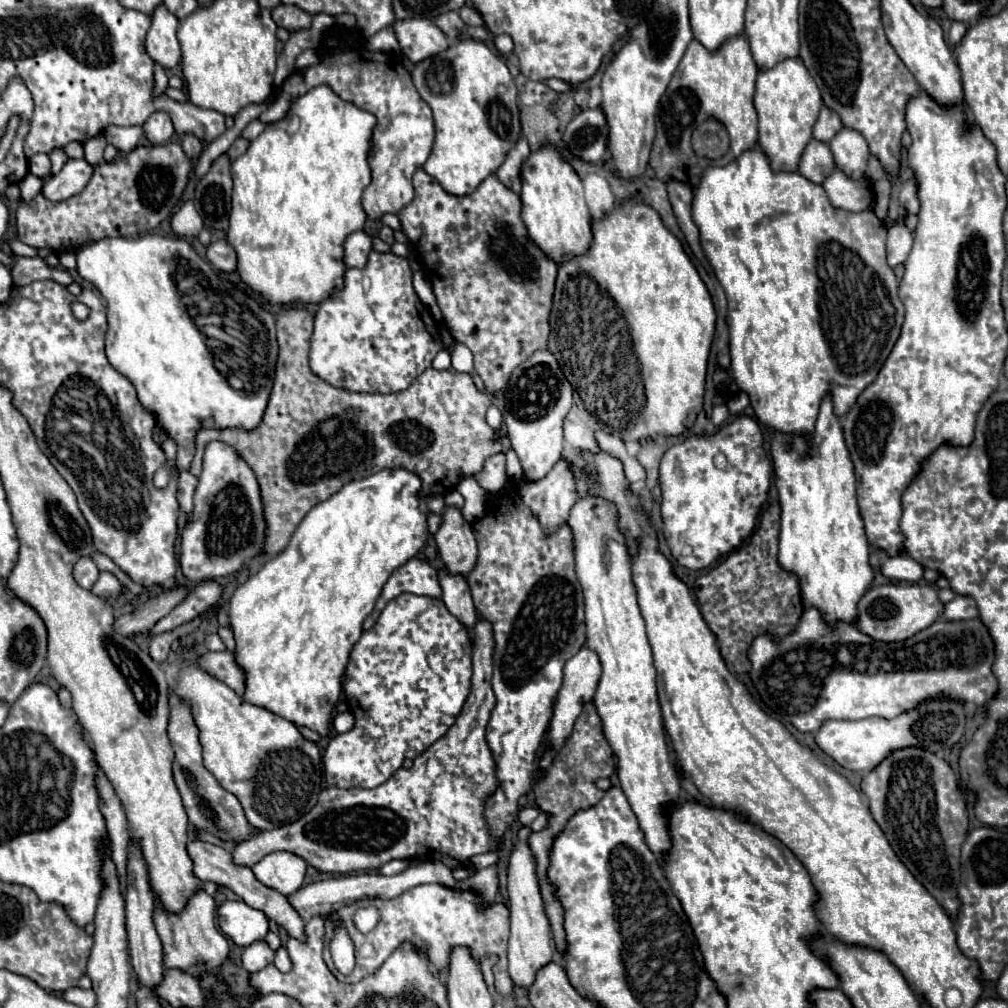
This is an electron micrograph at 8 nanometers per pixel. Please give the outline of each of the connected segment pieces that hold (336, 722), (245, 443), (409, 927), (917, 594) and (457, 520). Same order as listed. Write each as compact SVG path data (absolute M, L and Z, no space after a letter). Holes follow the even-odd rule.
M337 713L335 717L333 717L333 729L337 731L337 733L345 733L345 731L349 731L351 727L353 727L353 723L355 723L355 719L353 719L353 715L351 713Z
M287 309L277 315L279 359L275 367L271 399L263 421L255 431L203 429L197 435L197 453L189 467L195 477L201 475L203 453L209 441L225 441L225 445L237 449L237 455L245 459L245 463L257 475L267 519L265 545L277 545L277 553L287 547L289 537L295 533L305 513L309 513L309 509L319 501L329 499L349 481L369 477L373 473L379 473L381 469L407 469L421 479L421 495L447 495L463 477L479 473L481 465L485 465L485 457L501 453L497 433L485 421L485 413L491 407L491 401L473 385L469 375L457 373L453 369L437 371L429 367L405 391L391 395L351 393L331 387L311 373L307 363L311 333L313 315L305 309Z
M417 885L405 893L401 893L395 899L371 899L371 901L361 901L361 903L353 903L349 907L343 907L339 911L339 917L343 919L343 925L347 927L353 943L355 943L355 959L357 965L353 969L351 975L341 975L329 955L329 941L333 935L333 927L327 923L327 933L325 933L325 949L323 949L323 959L327 963L327 967L331 969L331 973L345 983L357 983L363 977L375 973L383 961L393 953L393 949L401 943L401 941L411 941L417 947L425 949L429 955L429 961L437 967L437 969L447 969L447 957L453 945L467 945L471 947L473 957L479 961L485 955L497 955L499 963L493 965L493 975L495 975L495 989L501 995L509 995L513 991L513 981L507 973L507 937L509 937L509 909L501 903L491 905L489 909L485 909L483 913L477 913L475 909L477 897L473 897L471 893L465 891L457 891L457 889L449 889L443 885ZM363 905L375 905L381 911L381 923L367 935L359 933L353 925L353 913L357 907Z
M887 583L871 587L859 601L859 629L877 641L905 641L929 627L945 609L939 601L937 589L927 583Z
M445 507L443 523L435 533L435 541L445 569L467 579L473 571L473 565L477 565L477 543L459 509Z

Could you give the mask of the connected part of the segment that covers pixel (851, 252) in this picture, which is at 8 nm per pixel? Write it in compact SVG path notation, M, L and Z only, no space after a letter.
M753 149L745 151L741 157L731 161L725 167L707 167L703 171L701 183L695 189L693 197L693 221L697 223L701 231L701 247L727 295L727 325L729 325L729 347L731 347L731 377L737 383L741 391L749 395L751 407L759 419L759 423L767 429L781 429L791 433L809 433L817 421L819 405L821 401L831 395L833 411L837 417L845 415L853 401L877 379L877 373L881 371L881 365L885 365L899 333L901 333L901 321L905 315L905 307L899 299L899 283L895 277L895 271L887 265L885 259L885 237L887 227L873 211L863 213L849 213L843 209L835 209L827 193L821 185L813 185L799 173L775 173L769 167L767 157Z

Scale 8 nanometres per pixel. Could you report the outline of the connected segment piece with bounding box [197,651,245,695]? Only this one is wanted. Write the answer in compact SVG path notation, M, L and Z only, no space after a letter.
M205 651L197 657L197 665L207 671L211 677L215 677L217 681L225 683L227 687L231 687L237 695L243 695L245 689L245 677L243 671L237 667L233 653L229 651Z

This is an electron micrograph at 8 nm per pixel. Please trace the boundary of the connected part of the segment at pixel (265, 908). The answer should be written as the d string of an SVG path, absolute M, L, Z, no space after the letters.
M189 841L187 845L189 849L189 857L193 861L193 873L197 873L197 877L201 877L201 881L213 881L213 883L219 883L219 885L225 885L229 887L233 893L237 893L247 905L263 911L269 919L277 921L279 925L283 925L287 929L287 933L295 939L303 939L303 927L305 927L305 921L295 913L295 909L287 903L285 895L277 893L275 889L269 889L265 885L261 885L261 881L255 879L253 871L249 867L239 867L239 865L233 865L231 863L231 853L219 845L213 845L213 843L207 843L207 841Z

